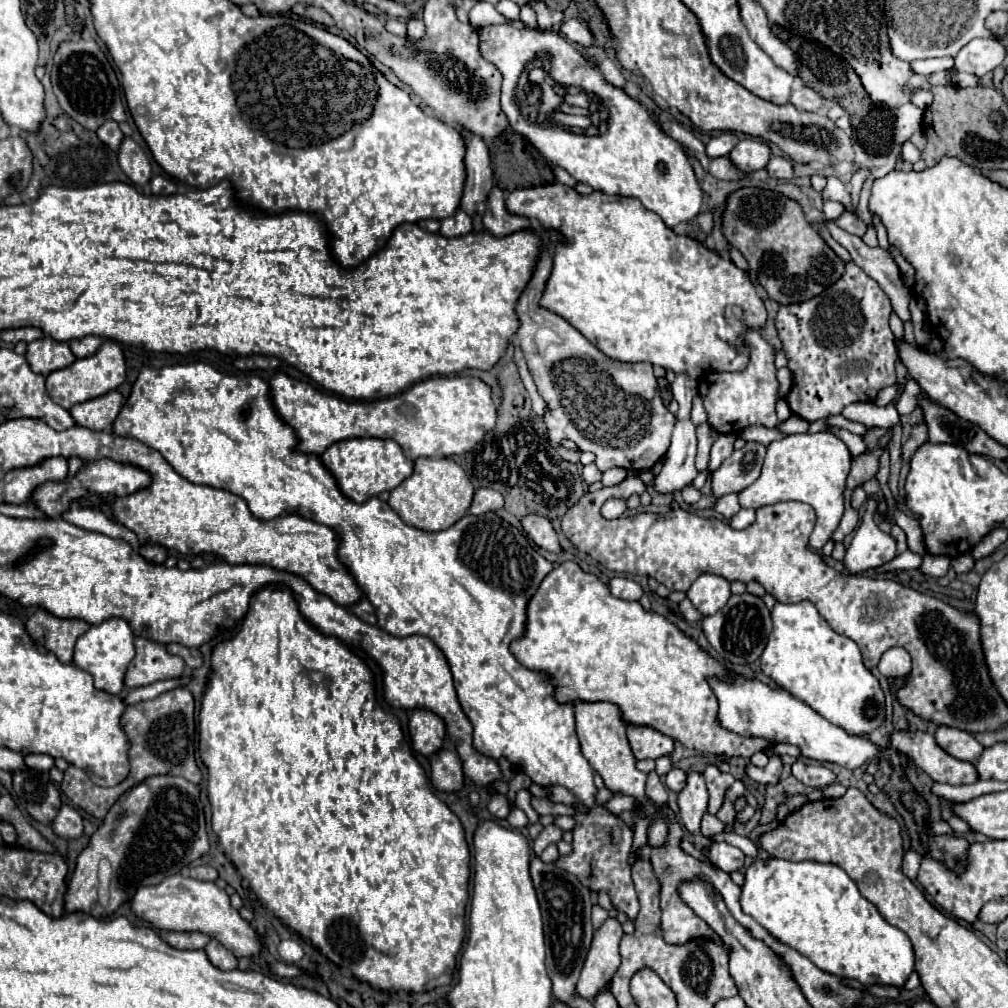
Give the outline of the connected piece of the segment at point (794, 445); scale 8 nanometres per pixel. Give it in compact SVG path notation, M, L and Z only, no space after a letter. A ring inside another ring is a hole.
M829 432L815 434L791 434L783 440L775 440L767 446L765 464L761 476L739 492L741 508L761 508L765 504L775 504L781 500L799 500L813 506L817 514L815 528L809 538L813 550L821 550L823 544L831 538L833 530L839 526L839 520L845 510L845 480L851 470L851 454L847 446Z

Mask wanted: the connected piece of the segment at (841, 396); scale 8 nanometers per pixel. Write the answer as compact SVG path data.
M849 262L845 274L827 292L805 300L803 304L785 304L779 308L775 326L783 342L783 352L789 360L787 368L793 372L793 386L787 394L787 404L793 414L813 422L833 414L841 414L847 404L853 402L873 402L881 388L897 382L895 374L895 342L889 328L891 302L883 288L875 284L855 262Z

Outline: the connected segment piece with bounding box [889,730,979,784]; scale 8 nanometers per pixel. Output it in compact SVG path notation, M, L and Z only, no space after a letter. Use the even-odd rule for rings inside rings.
M893 730L889 742L895 750L907 754L935 782L971 784L979 776L971 762L963 762L937 746L935 738L919 730Z

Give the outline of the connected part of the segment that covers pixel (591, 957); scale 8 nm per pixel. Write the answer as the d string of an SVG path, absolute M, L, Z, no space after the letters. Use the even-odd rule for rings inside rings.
M607 918L605 924L595 932L591 950L581 970L575 994L593 1000L603 986L607 986L621 964L619 940L623 936L621 924L615 918Z

